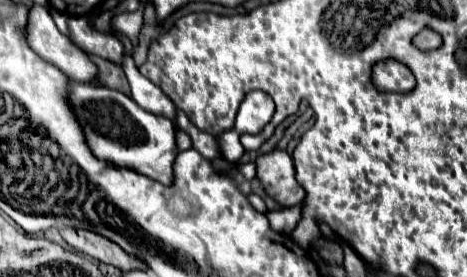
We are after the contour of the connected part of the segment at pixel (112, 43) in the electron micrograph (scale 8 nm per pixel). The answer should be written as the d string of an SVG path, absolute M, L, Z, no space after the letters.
M71 16L69 30L71 30L71 40L87 54L95 54L113 64L121 64L123 44L115 34L105 34L91 28L87 16Z

